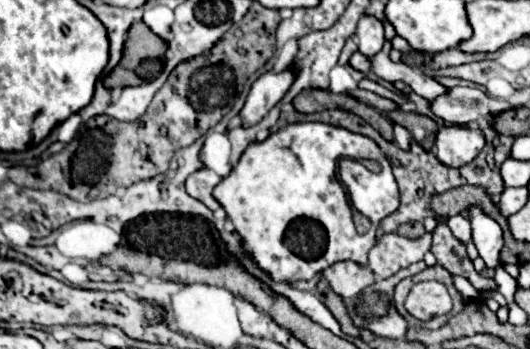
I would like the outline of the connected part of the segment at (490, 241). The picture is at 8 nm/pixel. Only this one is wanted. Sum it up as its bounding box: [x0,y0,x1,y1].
[470,206,504,268]

